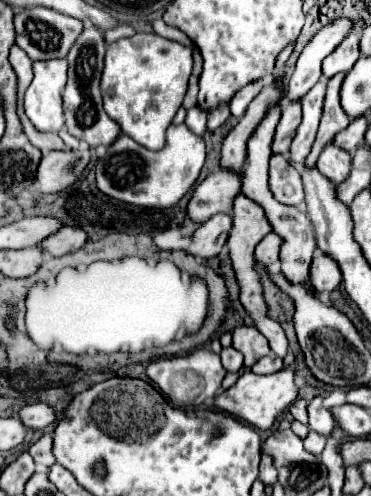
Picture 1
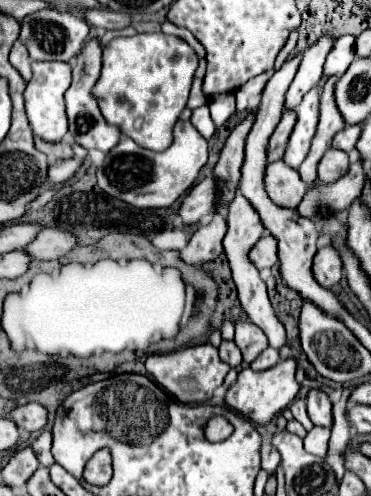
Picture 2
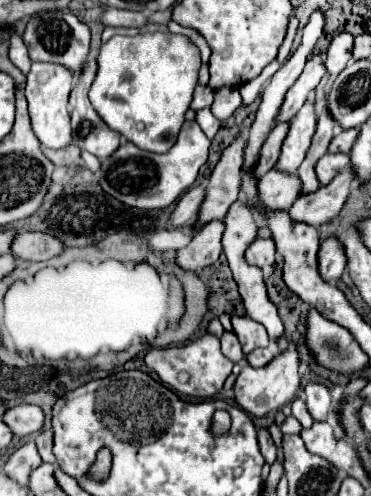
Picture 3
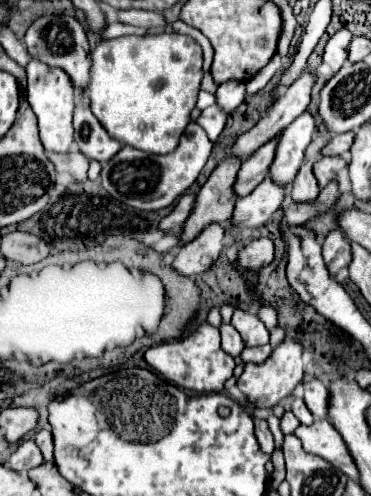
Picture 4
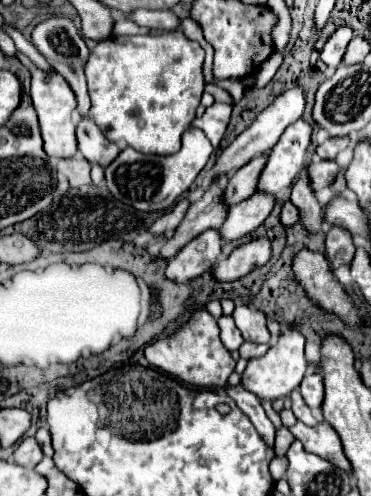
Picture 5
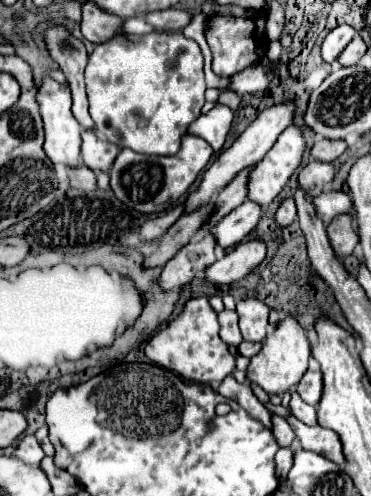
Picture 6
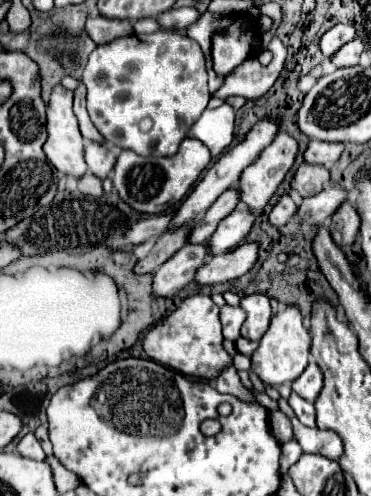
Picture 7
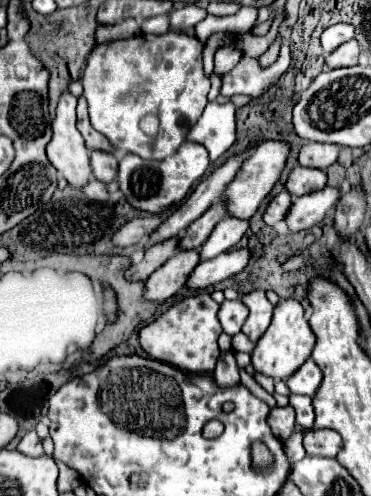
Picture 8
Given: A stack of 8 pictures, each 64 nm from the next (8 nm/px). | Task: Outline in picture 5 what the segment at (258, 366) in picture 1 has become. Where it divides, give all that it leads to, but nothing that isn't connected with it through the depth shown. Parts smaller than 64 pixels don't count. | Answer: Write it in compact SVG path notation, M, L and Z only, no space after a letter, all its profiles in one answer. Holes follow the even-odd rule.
M244 342L244 344L240 346L238 354L240 354L240 358L244 358L244 360L252 360L252 358L264 356L264 352L268 352L268 348L270 348L270 344L248 344L248 342Z

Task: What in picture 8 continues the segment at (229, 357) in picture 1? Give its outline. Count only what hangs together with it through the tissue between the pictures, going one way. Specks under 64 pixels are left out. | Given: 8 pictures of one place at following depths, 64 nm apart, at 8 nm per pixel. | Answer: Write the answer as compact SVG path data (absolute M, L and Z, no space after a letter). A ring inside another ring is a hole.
M224 300L224 302L220 304L218 318L220 318L222 330L224 330L228 336L236 336L236 334L240 332L242 324L244 324L246 318L248 318L248 308L244 308L242 300Z

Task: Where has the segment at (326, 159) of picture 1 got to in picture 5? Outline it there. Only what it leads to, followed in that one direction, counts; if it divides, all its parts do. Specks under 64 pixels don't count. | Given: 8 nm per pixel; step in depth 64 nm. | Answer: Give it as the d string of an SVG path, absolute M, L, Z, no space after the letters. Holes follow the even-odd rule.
M314 158L308 166L308 174L312 178L312 188L318 192L326 186L332 184L332 180L338 176L338 162L336 160L322 160L322 158Z

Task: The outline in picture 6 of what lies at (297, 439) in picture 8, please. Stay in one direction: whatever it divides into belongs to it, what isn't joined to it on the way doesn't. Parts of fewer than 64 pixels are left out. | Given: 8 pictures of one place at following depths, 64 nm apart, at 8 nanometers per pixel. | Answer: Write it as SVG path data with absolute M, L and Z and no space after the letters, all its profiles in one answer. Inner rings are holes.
M292 448L278 450L278 454L276 454L276 478L284 480L290 466L292 466Z

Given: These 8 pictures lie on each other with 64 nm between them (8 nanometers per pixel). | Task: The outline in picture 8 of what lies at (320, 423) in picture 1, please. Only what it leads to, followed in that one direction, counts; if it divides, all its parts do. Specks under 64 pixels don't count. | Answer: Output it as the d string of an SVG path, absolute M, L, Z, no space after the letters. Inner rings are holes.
M310 358L308 364L304 364L304 368L300 368L300 372L296 372L296 376L290 376L286 384L292 394L302 394L302 396L312 398L322 384L322 372L316 366L316 362Z

